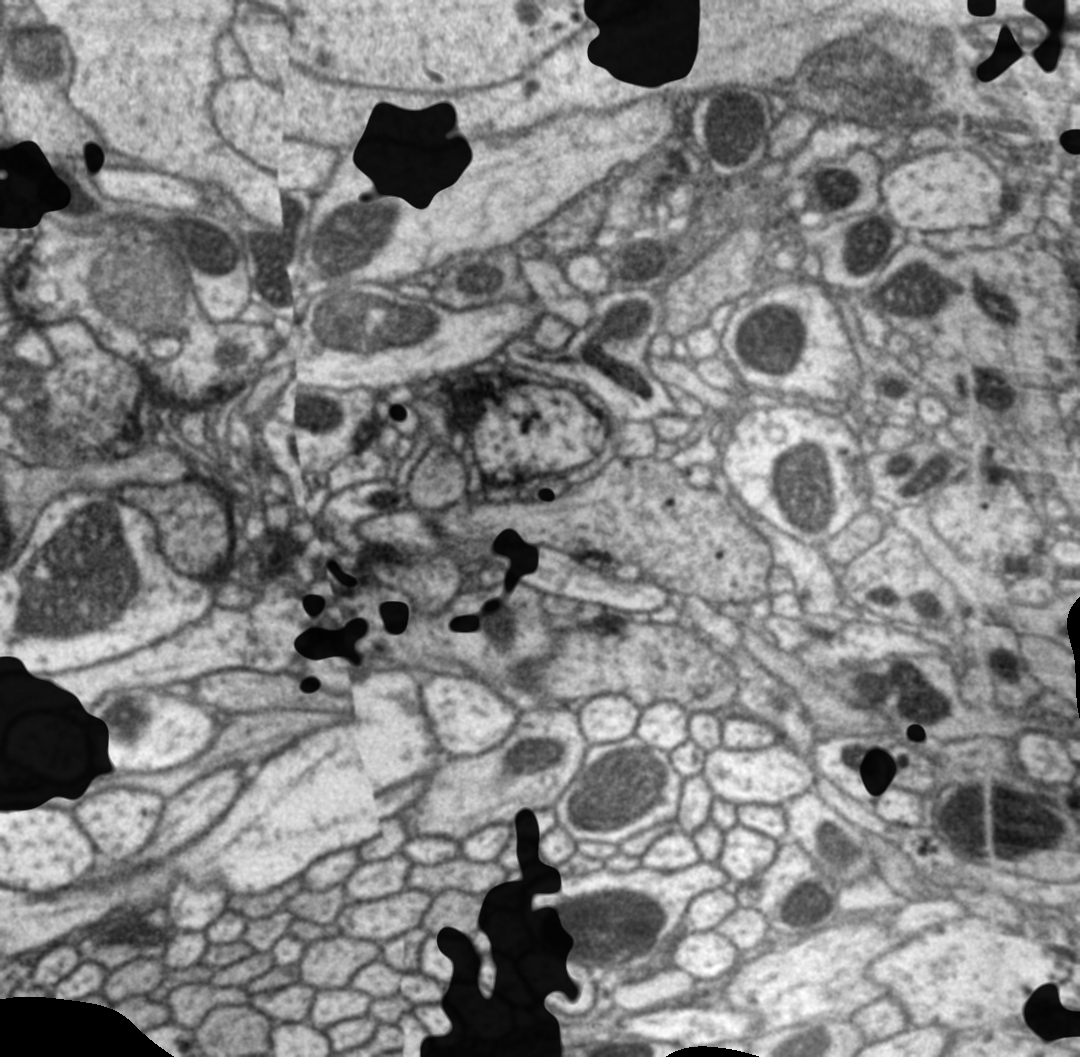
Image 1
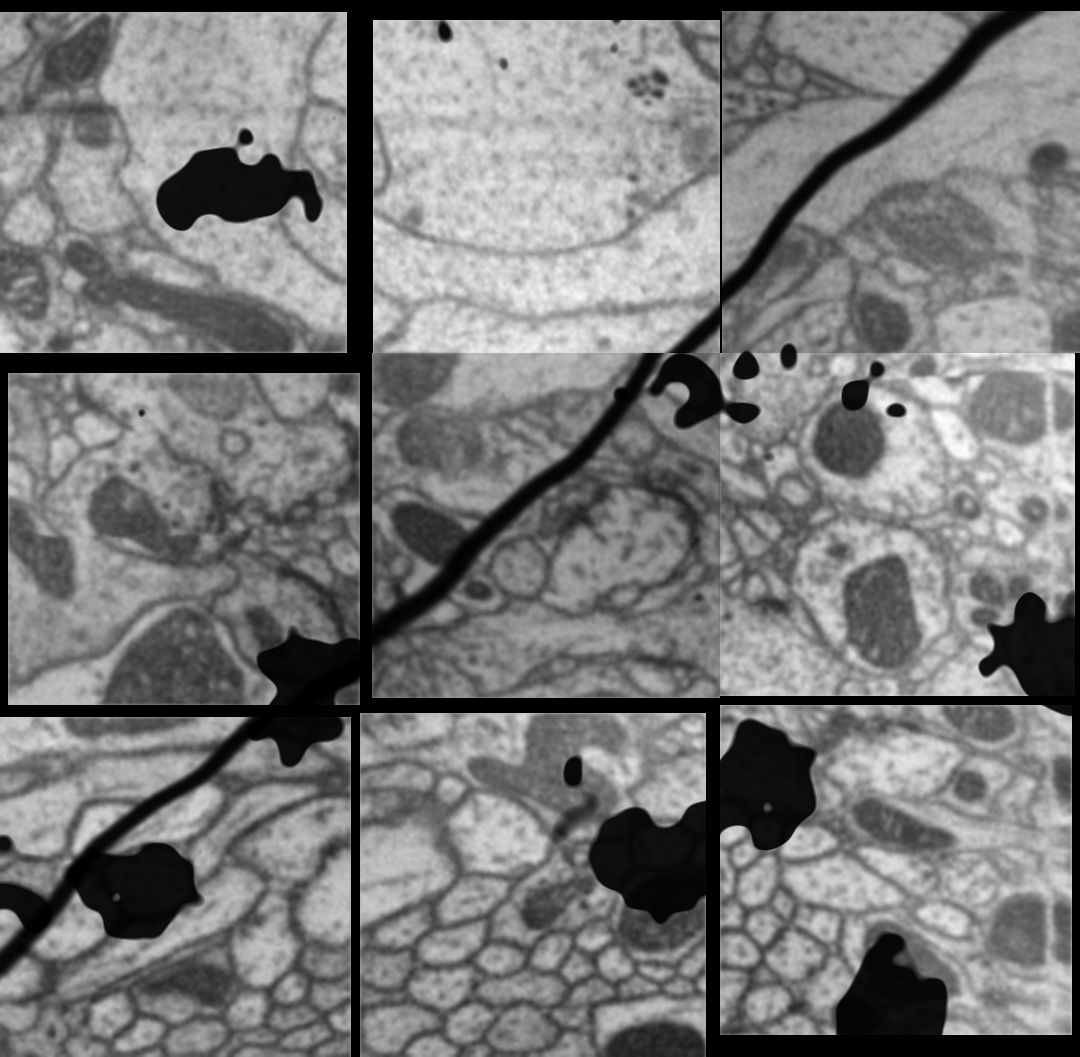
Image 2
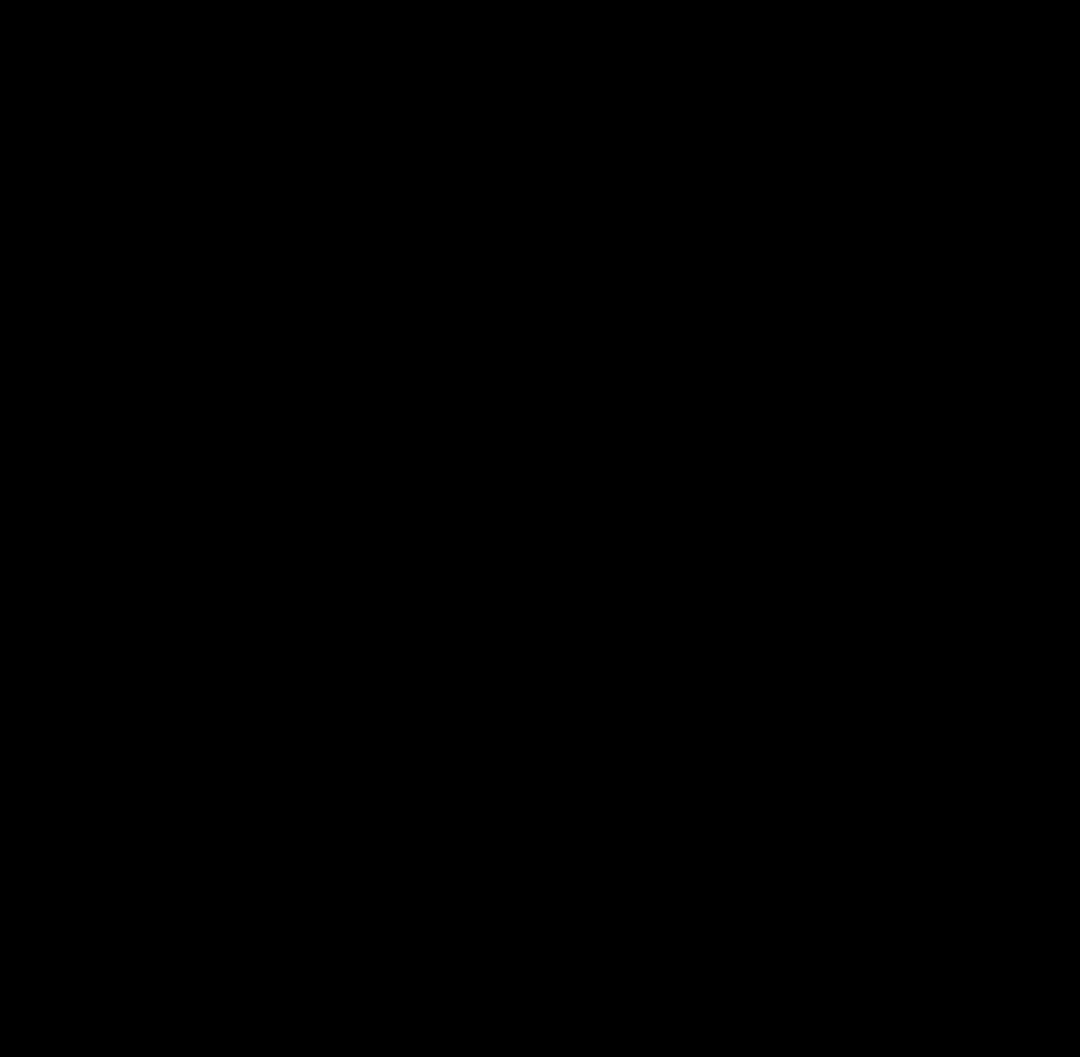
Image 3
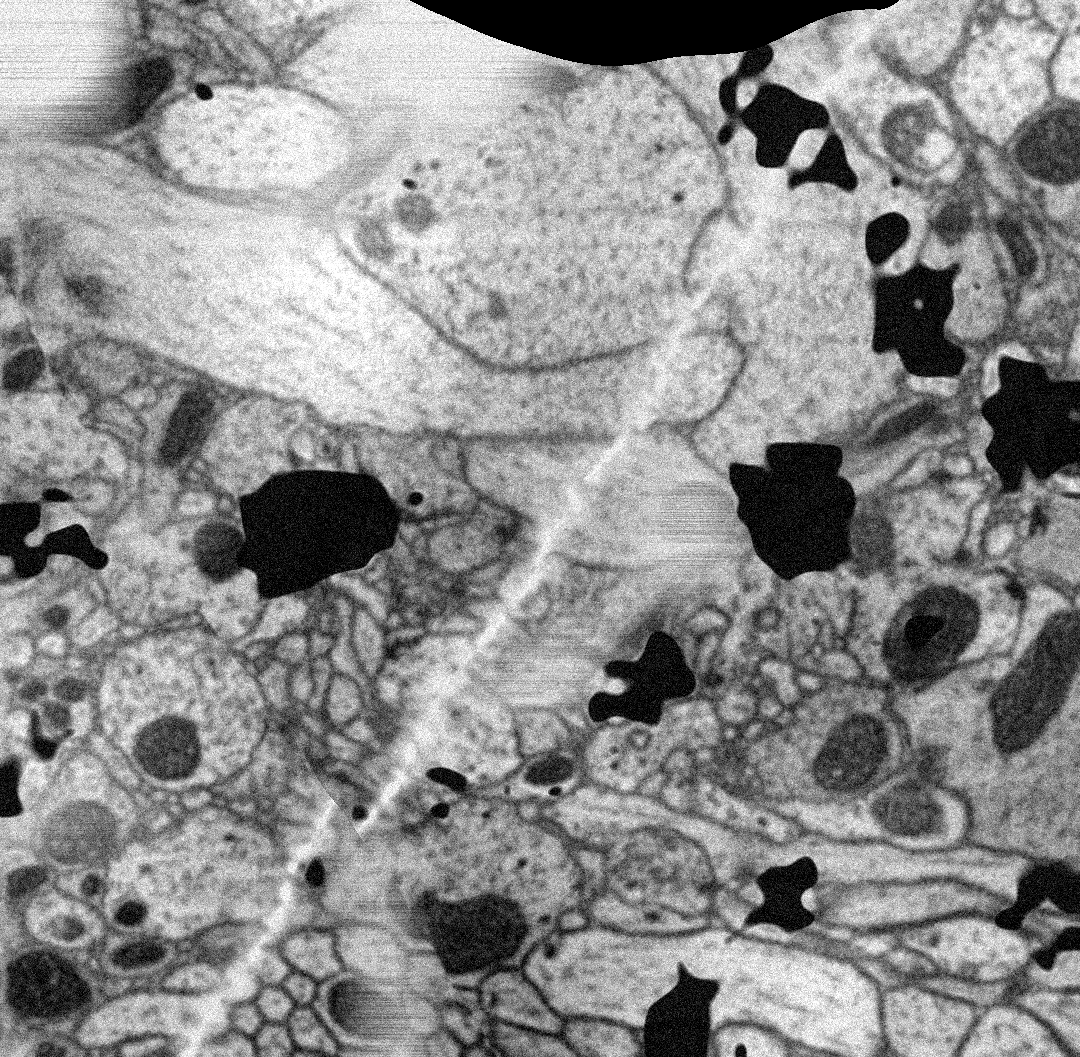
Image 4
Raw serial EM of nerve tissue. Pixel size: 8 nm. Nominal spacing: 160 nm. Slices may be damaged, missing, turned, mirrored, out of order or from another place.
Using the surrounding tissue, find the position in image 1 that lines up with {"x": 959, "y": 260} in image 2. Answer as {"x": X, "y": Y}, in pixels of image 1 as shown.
{"x": 897, "y": 122}

